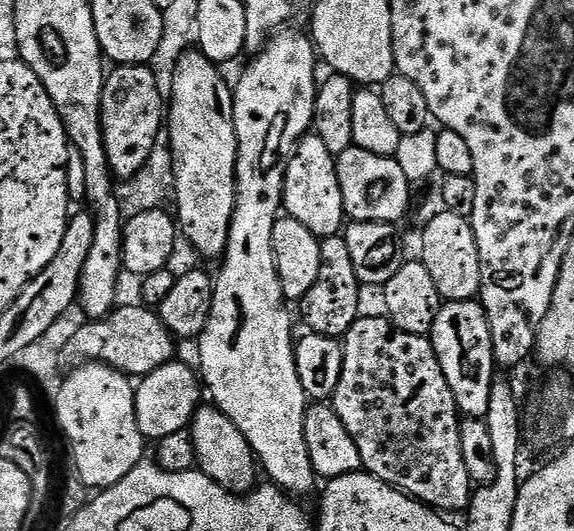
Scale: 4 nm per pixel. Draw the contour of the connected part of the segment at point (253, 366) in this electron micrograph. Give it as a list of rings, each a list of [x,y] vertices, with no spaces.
[[[280,30],[274,33],[267,43],[250,57],[251,61],[248,62],[247,69],[239,76],[239,85],[236,83],[233,88],[235,93],[233,118],[235,119],[237,146],[239,147],[237,150],[237,170],[235,171],[235,209],[233,210],[233,218],[229,226],[227,249],[224,250],[221,257],[223,269],[220,270],[219,276],[217,272],[217,275],[214,277],[215,293],[213,294],[213,306],[209,310],[209,322],[205,322],[205,330],[198,336],[197,345],[199,344],[200,365],[198,364],[198,367],[201,369],[201,380],[209,393],[209,400],[211,396],[210,403],[214,407],[220,408],[229,418],[229,422],[233,422],[233,426],[237,426],[237,430],[241,430],[241,434],[245,434],[245,438],[249,442],[249,446],[254,450],[266,479],[270,483],[282,488],[284,492],[292,497],[300,498],[299,496],[307,496],[314,490],[317,477],[309,462],[309,446],[305,446],[305,414],[309,407],[309,398],[301,386],[301,378],[297,378],[295,345],[293,343],[293,335],[291,336],[291,316],[283,309],[285,301],[279,275],[277,274],[277,266],[275,265],[275,255],[273,254],[273,226],[276,220],[279,219],[283,207],[283,179],[287,173],[287,162],[294,154],[295,147],[299,145],[299,141],[308,135],[315,119],[315,93],[317,91],[315,60],[317,64],[317,49],[310,35],[303,33],[302,36],[299,32],[287,31],[291,30]]]

